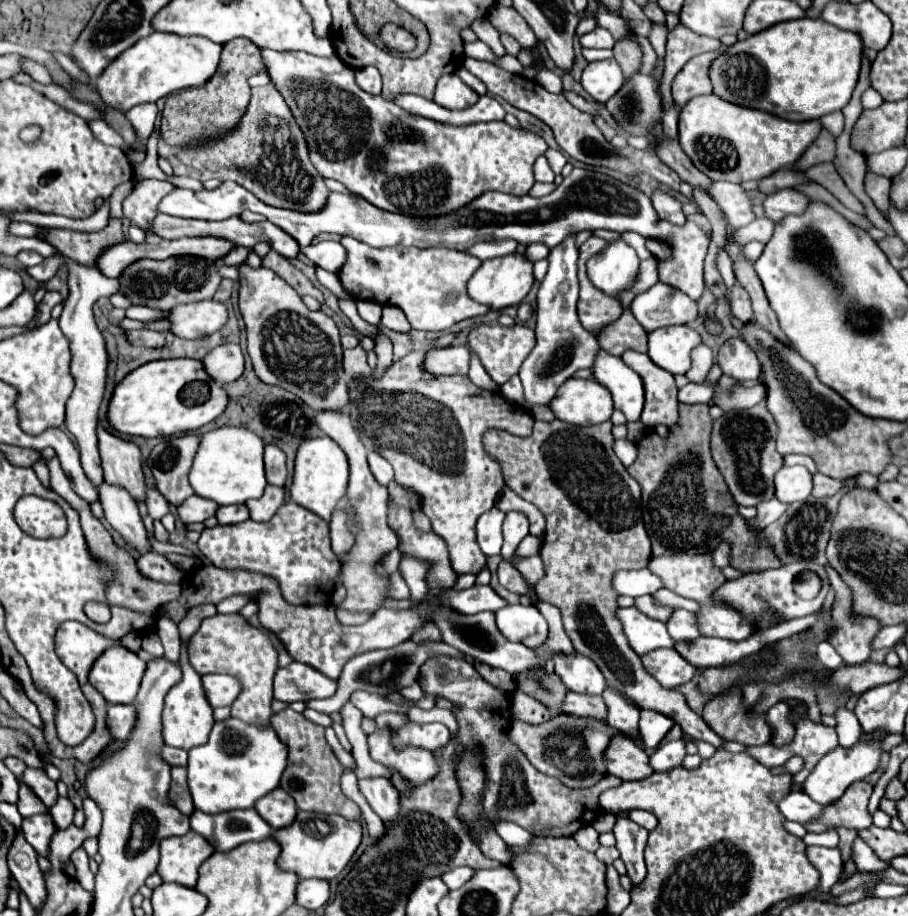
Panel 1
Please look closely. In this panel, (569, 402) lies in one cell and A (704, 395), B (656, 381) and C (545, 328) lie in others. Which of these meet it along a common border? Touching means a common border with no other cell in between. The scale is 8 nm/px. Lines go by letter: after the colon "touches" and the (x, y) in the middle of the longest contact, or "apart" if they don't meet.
A: apart
B: apart
C: touches (558, 389)

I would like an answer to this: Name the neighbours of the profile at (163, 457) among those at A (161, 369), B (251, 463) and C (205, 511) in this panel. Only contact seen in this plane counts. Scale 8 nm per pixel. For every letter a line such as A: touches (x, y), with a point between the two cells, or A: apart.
A: touches (178, 434)
B: touches (190, 469)
C: touches (185, 500)

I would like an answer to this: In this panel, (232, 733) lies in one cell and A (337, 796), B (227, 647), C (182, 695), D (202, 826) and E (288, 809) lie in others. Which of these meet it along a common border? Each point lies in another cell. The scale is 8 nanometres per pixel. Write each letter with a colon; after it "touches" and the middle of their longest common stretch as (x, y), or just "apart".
A: touches (287, 750)
B: touches (249, 722)
C: touches (207, 738)
D: touches (224, 811)
E: touches (265, 794)

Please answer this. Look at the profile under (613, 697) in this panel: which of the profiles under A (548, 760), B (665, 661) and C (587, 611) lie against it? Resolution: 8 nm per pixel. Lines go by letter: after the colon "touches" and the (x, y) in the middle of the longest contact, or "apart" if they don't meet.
A: touches (612, 726)
B: apart
C: touches (618, 690)

